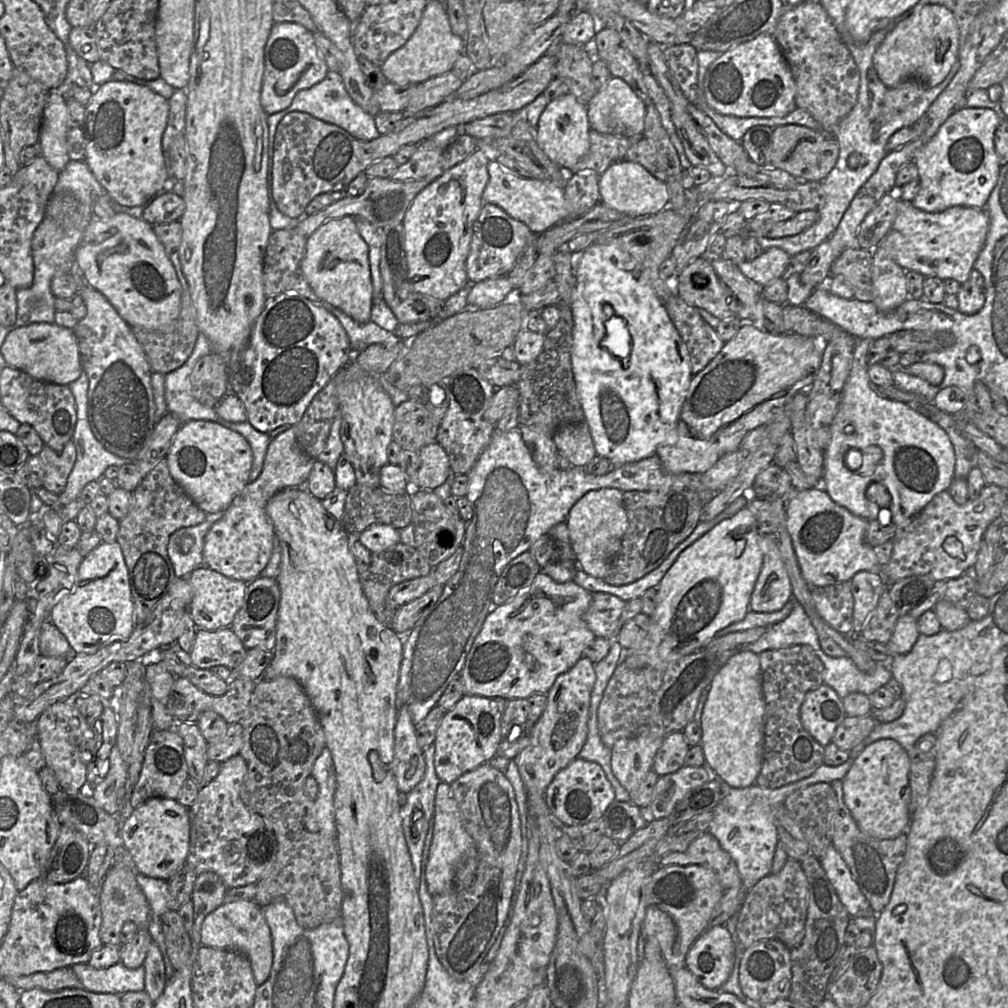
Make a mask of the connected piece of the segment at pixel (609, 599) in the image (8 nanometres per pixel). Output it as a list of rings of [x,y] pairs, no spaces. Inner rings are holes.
[[[592,593],[592,603],[584,614],[584,620],[596,637],[616,640],[625,606],[624,600],[612,594]]]

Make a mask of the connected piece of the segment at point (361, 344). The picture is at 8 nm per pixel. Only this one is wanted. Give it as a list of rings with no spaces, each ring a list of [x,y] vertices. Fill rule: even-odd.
[[[328,304],[326,308],[339,320],[345,329],[354,353],[360,352],[372,344],[392,347],[402,341],[394,332],[389,332],[372,321],[360,324],[333,305]]]

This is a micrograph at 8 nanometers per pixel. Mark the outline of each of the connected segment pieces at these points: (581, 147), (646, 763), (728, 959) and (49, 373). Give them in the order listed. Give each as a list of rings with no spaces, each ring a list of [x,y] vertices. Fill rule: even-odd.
[[[571,94],[562,95],[546,106],[538,121],[537,144],[548,158],[566,172],[570,172],[589,150],[587,106]]]
[[[664,737],[623,738],[611,748],[612,773],[628,793],[636,790],[649,771]]]
[[[725,926],[705,931],[693,943],[685,966],[709,990],[719,990],[728,980],[734,966],[736,946]]]
[[[32,323],[10,329],[1,347],[6,366],[21,370],[34,379],[59,385],[69,385],[82,374],[77,337],[73,329],[56,323]]]

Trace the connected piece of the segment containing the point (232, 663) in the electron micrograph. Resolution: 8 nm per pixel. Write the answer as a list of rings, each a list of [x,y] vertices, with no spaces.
[[[230,627],[215,631],[198,629],[189,653],[192,665],[200,669],[224,665],[229,669],[238,667],[247,649]]]

